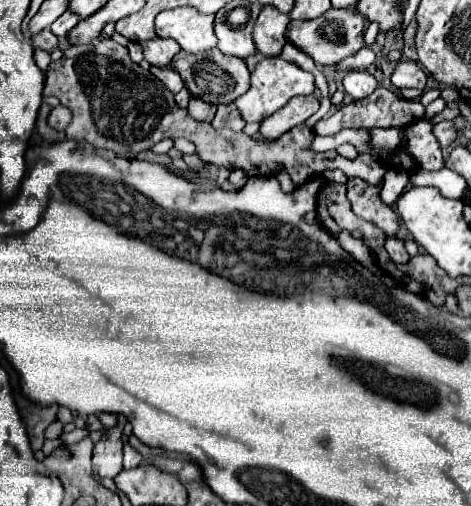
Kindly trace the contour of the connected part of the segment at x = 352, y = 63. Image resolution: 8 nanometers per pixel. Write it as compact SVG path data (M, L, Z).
M370 48L360 49L354 56L350 56L340 61L336 70L365 70L376 60L375 53Z

